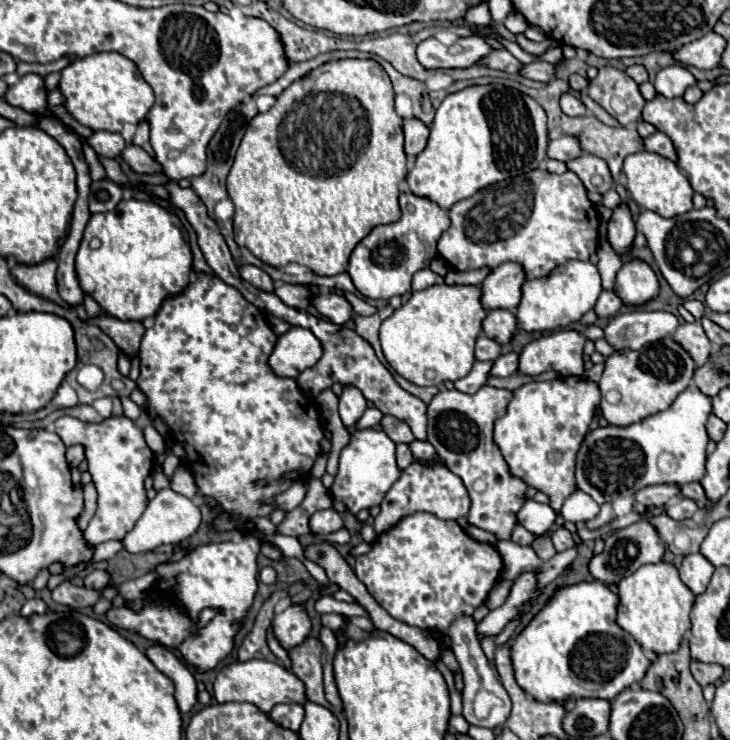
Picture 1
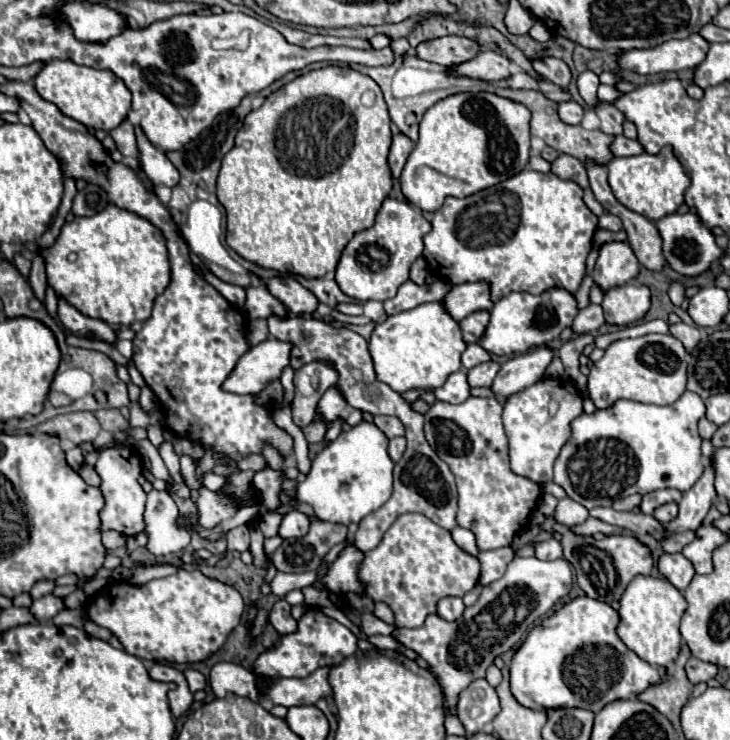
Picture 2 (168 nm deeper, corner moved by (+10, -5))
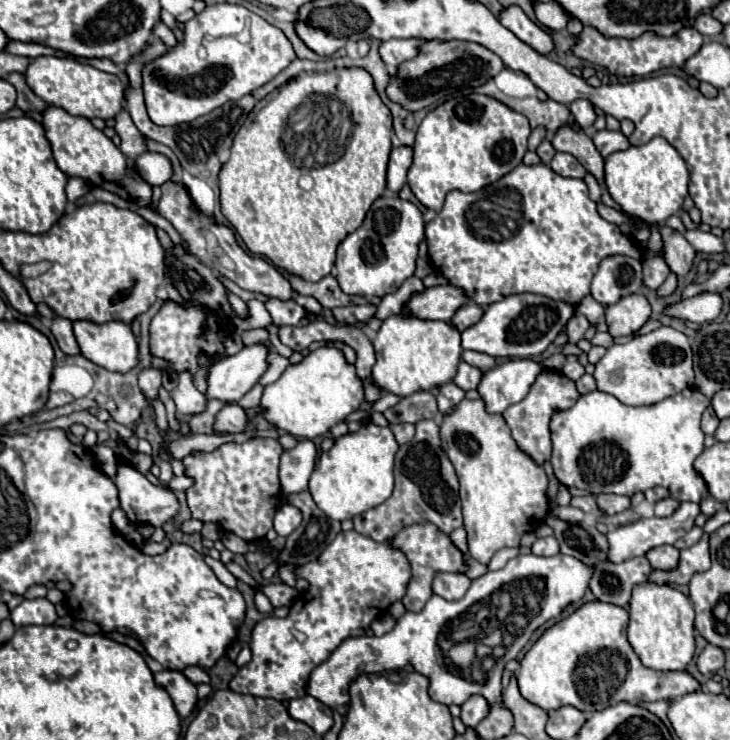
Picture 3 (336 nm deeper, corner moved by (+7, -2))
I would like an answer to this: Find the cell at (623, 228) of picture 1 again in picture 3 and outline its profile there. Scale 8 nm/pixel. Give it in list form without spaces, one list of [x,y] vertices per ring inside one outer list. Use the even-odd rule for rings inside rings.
[[[609,256],[601,262],[591,282],[591,296],[609,306],[641,290],[641,262],[629,256]]]

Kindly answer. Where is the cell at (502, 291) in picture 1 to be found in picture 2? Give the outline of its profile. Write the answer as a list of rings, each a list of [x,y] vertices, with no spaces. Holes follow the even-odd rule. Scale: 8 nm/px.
[[[476,281],[452,287],[444,297],[444,305],[456,321],[462,321],[474,311],[490,311],[494,301],[490,297],[490,285],[486,285],[486,281]]]

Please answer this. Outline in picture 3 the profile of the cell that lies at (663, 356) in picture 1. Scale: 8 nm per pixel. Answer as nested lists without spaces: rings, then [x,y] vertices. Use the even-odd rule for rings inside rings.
[[[669,326],[632,337],[625,344],[613,344],[595,364],[597,390],[613,394],[627,406],[649,406],[693,386],[693,352],[689,338]]]

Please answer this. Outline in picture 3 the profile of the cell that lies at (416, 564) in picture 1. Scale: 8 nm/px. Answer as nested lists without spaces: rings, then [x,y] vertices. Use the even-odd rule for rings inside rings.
[[[413,524],[413,526],[405,526],[393,540],[393,546],[403,550],[411,562],[413,568],[413,576],[411,582],[407,586],[407,594],[403,596],[403,604],[407,610],[411,612],[419,612],[425,602],[433,596],[431,592],[431,580],[437,572],[465,572],[465,562],[463,562],[463,554],[459,552],[459,548],[451,542],[451,538],[443,532],[439,532],[433,524]]]

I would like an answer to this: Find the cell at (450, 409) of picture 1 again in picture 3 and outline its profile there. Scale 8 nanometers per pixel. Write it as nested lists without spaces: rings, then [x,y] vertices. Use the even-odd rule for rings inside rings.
[[[463,400],[453,414],[441,420],[441,444],[457,470],[461,484],[463,518],[469,554],[487,564],[491,556],[505,548],[519,548],[525,532],[537,530],[549,514],[549,478],[513,440],[501,414],[489,414],[483,400]]]

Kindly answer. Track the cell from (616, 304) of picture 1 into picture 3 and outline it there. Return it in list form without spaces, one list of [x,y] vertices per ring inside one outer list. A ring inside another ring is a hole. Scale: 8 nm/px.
[[[583,314],[573,316],[573,318],[567,322],[567,338],[569,338],[569,342],[571,342],[571,344],[577,344],[577,342],[583,338],[583,334],[585,334],[587,328],[589,328],[589,322],[587,322],[587,318],[585,318]]]

